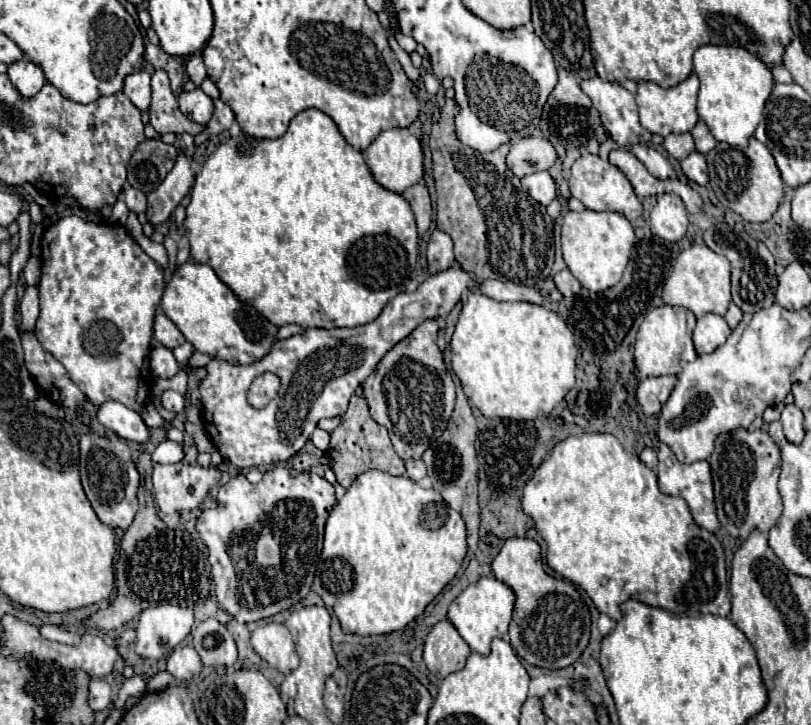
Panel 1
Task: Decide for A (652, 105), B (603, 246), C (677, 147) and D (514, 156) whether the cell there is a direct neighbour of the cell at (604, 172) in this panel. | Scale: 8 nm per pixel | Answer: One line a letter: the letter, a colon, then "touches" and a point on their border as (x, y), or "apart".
A: apart
B: touches (612, 211)
C: apart
D: apart

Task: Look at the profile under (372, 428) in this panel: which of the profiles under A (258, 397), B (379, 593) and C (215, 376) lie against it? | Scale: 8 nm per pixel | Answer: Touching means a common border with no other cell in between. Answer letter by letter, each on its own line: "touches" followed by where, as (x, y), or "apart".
A: apart
B: touches (374, 469)
C: touches (349, 400)

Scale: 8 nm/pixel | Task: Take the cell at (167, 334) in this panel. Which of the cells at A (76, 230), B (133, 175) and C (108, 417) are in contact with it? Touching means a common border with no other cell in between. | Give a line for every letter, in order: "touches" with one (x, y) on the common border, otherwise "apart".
A: touches (152, 325)
B: apart
C: apart

